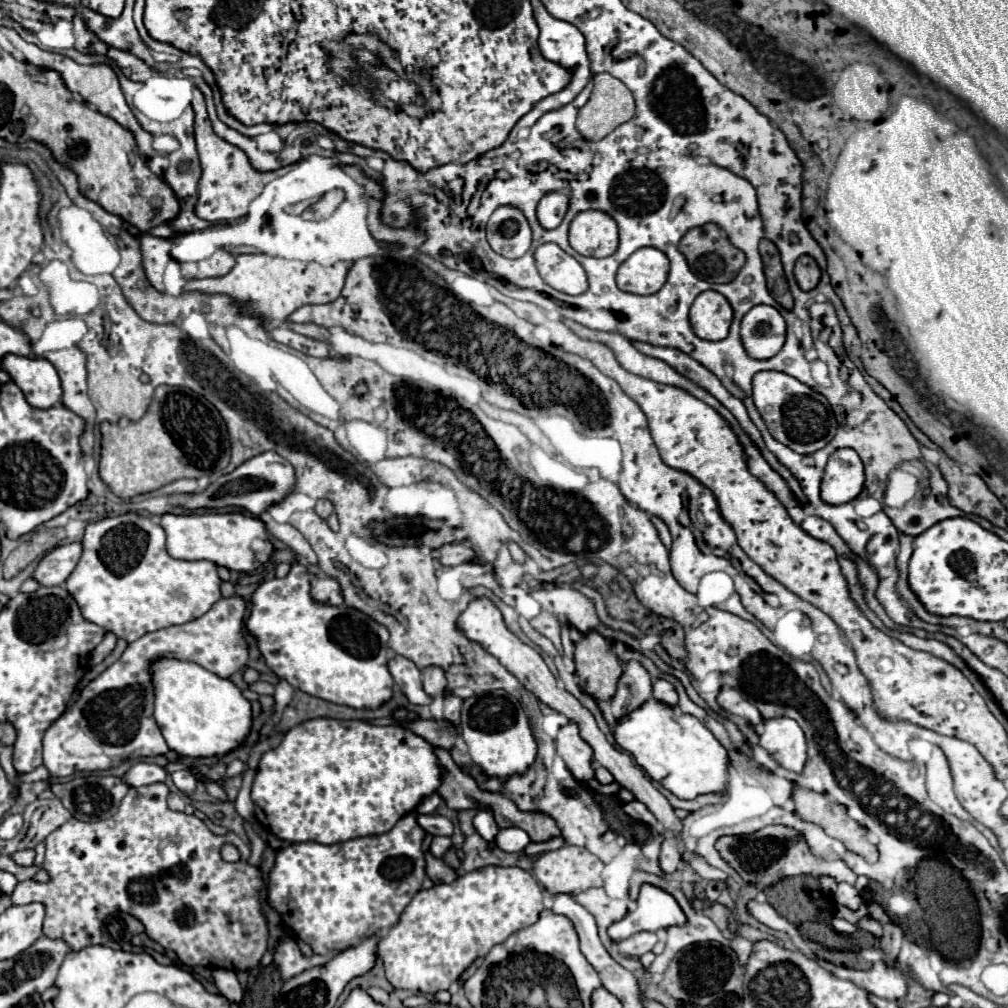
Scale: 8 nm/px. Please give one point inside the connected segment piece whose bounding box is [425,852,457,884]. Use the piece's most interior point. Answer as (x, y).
(437, 870)

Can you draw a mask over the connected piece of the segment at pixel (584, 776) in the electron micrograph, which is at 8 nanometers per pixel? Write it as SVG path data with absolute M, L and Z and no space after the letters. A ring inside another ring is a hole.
M569 722L567 726L563 726L559 730L557 736L557 754L565 760L567 768L571 770L571 774L581 780L581 782L589 782L595 776L593 770L593 750L591 746L579 736L579 728L575 726L575 722Z

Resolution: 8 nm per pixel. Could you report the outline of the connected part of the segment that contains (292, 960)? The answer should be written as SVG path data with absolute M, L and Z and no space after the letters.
M285 940L277 950L275 950L275 964L279 966L279 972L283 978L293 978L313 966L321 966L329 962L333 956L337 956L341 950L331 950L331 954L313 954L313 956L303 956L295 940Z

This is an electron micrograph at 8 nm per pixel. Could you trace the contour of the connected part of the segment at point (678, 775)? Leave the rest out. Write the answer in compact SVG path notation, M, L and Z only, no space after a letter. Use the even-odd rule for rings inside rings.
M649 698L633 712L619 718L613 726L615 742L633 754L635 762L655 780L671 790L677 798L691 800L699 794L723 792L727 784L727 750L719 740L691 714Z

